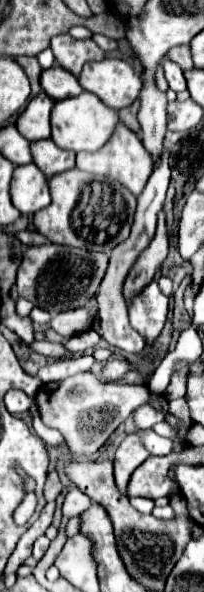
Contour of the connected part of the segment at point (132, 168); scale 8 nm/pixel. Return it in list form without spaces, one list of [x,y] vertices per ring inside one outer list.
[[[119,122],[113,136],[109,138],[109,142],[101,150],[97,150],[93,154],[91,152],[79,152],[77,154],[77,168],[85,170],[85,172],[91,172],[91,174],[97,174],[97,176],[113,178],[113,180],[121,182],[131,194],[139,196],[145,188],[145,182],[147,182],[151,170],[153,170],[153,158],[145,150],[139,136]]]

